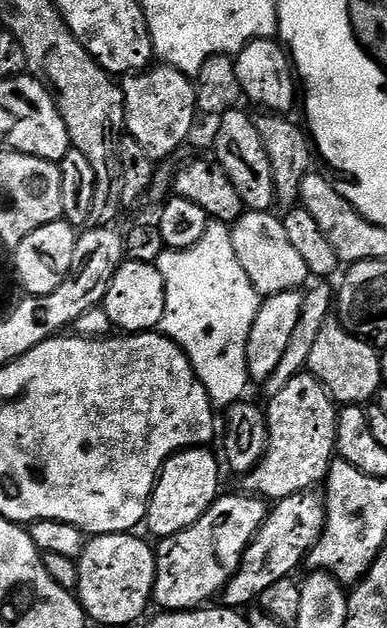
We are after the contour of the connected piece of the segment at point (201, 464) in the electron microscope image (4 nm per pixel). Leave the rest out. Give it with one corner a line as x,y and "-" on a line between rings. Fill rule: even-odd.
208,447
182,449
179,453
173,453
164,468
160,470
160,476
156,478
156,485
152,488
152,494
148,500
148,515
146,518
146,526
148,525
149,531
156,536
156,539
178,535
178,531
186,531
186,527
198,523
198,519
202,519
205,511
214,504
217,497
221,496
220,465
222,469
222,461
219,456
216,458
210,450
211,448

